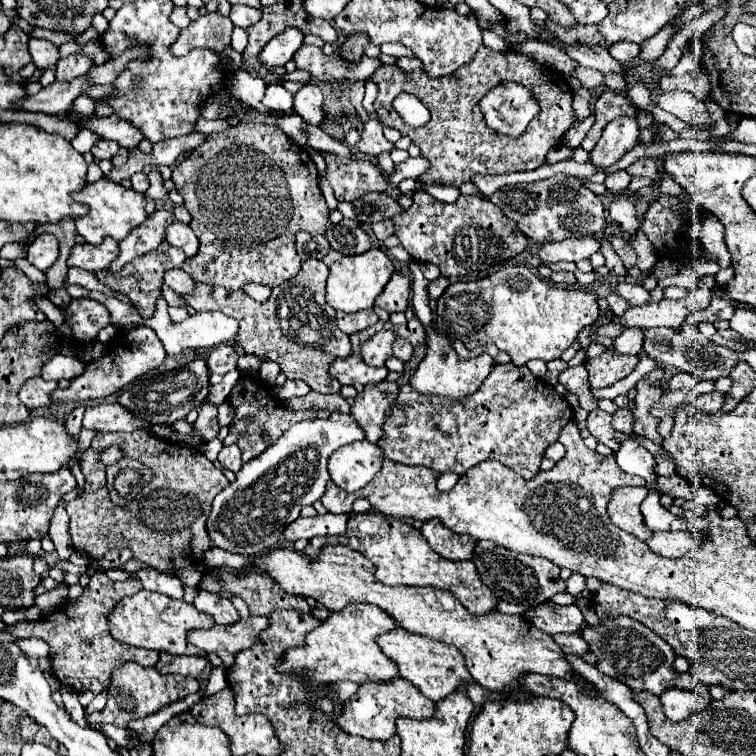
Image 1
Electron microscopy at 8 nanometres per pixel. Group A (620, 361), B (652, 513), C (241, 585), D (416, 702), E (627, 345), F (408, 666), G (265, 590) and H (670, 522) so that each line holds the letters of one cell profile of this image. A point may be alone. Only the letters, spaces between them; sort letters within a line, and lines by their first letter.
A
B H
C G
D
E
F

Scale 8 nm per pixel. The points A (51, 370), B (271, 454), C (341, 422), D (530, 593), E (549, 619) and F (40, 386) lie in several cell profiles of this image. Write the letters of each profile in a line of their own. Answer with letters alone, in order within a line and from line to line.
A
B C
D
E
F

